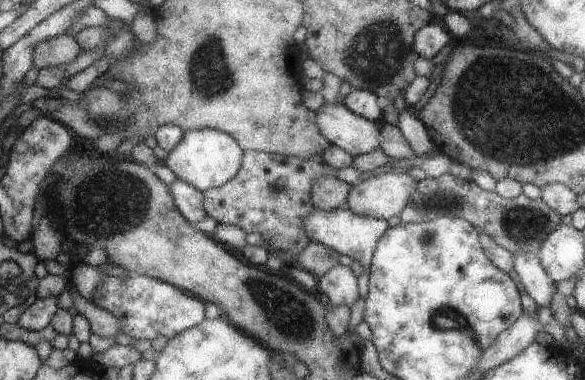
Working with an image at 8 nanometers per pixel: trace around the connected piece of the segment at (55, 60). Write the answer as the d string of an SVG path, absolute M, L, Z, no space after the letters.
M70 33L62 34L37 46L35 66L41 69L74 64L84 52L84 47L76 37L70 36Z

